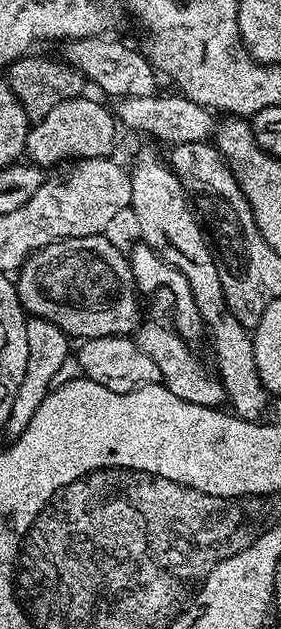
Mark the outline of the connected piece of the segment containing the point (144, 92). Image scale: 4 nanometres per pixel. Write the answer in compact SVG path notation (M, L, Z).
M108 36L79 37L66 53L64 60L78 69L90 86L98 85L112 99L122 97L151 97L158 92L157 77L153 64L144 52L132 49L121 41L108 41Z

